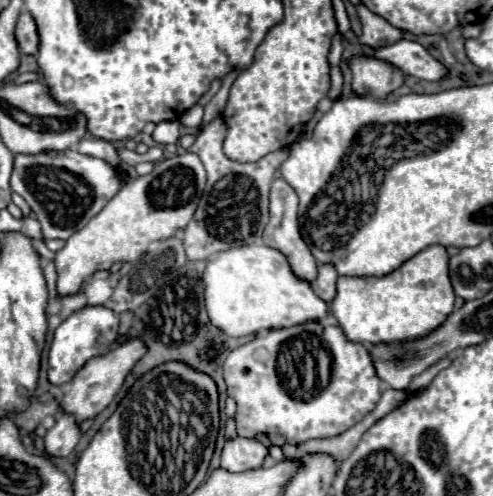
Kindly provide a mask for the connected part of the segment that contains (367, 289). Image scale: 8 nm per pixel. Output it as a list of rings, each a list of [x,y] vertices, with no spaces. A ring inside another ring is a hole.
[[[430,245],[384,277],[340,275],[330,309],[348,339],[382,343],[430,333],[452,313],[454,299],[456,295],[448,277],[448,251],[442,245]]]

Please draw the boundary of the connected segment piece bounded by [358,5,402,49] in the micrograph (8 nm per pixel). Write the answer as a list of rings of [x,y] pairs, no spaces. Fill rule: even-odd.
[[[358,5],[358,15],[364,25],[364,33],[360,37],[360,43],[364,47],[370,47],[370,49],[386,47],[386,45],[396,43],[402,37],[400,29],[392,27],[384,17],[368,11],[364,5]]]

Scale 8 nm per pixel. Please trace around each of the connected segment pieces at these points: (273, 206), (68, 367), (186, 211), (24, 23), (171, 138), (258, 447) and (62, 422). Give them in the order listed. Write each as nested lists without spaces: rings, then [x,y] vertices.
[[[276,179],[272,183],[272,189],[270,189],[270,221],[264,229],[262,239],[268,247],[274,247],[288,257],[290,267],[298,277],[302,277],[306,281],[316,279],[318,263],[312,257],[312,253],[308,253],[308,245],[304,243],[304,239],[300,235],[300,227],[298,227],[298,197],[296,197],[296,191],[284,179]]]
[[[86,305],[80,311],[72,313],[64,319],[54,331],[50,353],[48,353],[48,379],[52,385],[64,385],[72,381],[76,371],[84,367],[84,363],[96,355],[104,355],[110,351],[110,345],[118,337],[118,315],[102,305]]]
[[[184,153],[160,161],[152,173],[138,177],[120,189],[116,197],[80,231],[76,231],[66,245],[56,253],[58,281],[56,289],[60,297],[76,295],[82,281],[96,271],[106,271],[114,263],[136,261],[146,253],[148,245],[160,239],[172,237],[178,229],[184,229],[192,219],[200,191],[206,185],[206,171],[198,155]]]
[[[28,11],[20,13],[16,23],[16,41],[24,55],[36,55],[38,53],[38,31],[32,15]]]
[[[162,121],[156,125],[152,139],[160,145],[168,143],[178,143],[178,121]]]
[[[234,437],[234,439],[226,439],[226,443],[222,447],[220,465],[234,473],[248,471],[248,469],[260,467],[266,455],[268,455],[268,449],[264,443],[260,443],[256,439]]]
[[[60,413],[56,415],[56,425],[48,429],[44,437],[46,453],[52,457],[66,457],[74,451],[80,437],[80,425],[76,425],[76,421],[68,417],[68,413]]]

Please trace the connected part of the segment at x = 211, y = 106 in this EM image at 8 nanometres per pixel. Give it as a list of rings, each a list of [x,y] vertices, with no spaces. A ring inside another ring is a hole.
[[[232,71],[232,73],[228,73],[228,75],[222,79],[220,91],[218,91],[218,93],[212,97],[212,101],[204,107],[204,119],[202,119],[202,123],[200,123],[200,129],[204,129],[204,125],[206,125],[208,121],[214,121],[214,119],[220,119],[220,117],[222,117],[224,107],[226,107],[226,101],[228,101],[228,91],[230,91],[230,85],[234,83],[236,75],[238,75],[238,71]]]

